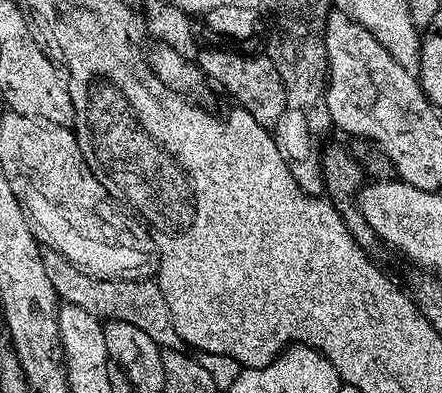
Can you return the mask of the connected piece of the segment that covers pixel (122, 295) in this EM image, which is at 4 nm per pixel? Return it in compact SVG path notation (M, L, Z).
M49 249L43 250L42 260L44 273L48 273L48 281L63 304L84 309L99 321L128 321L128 325L136 325L136 329L148 333L148 337L152 337L152 341L156 341L159 347L167 351L183 350L180 333L176 333L170 320L168 301L164 301L164 293L153 278L100 279L89 271L72 266L60 253Z

